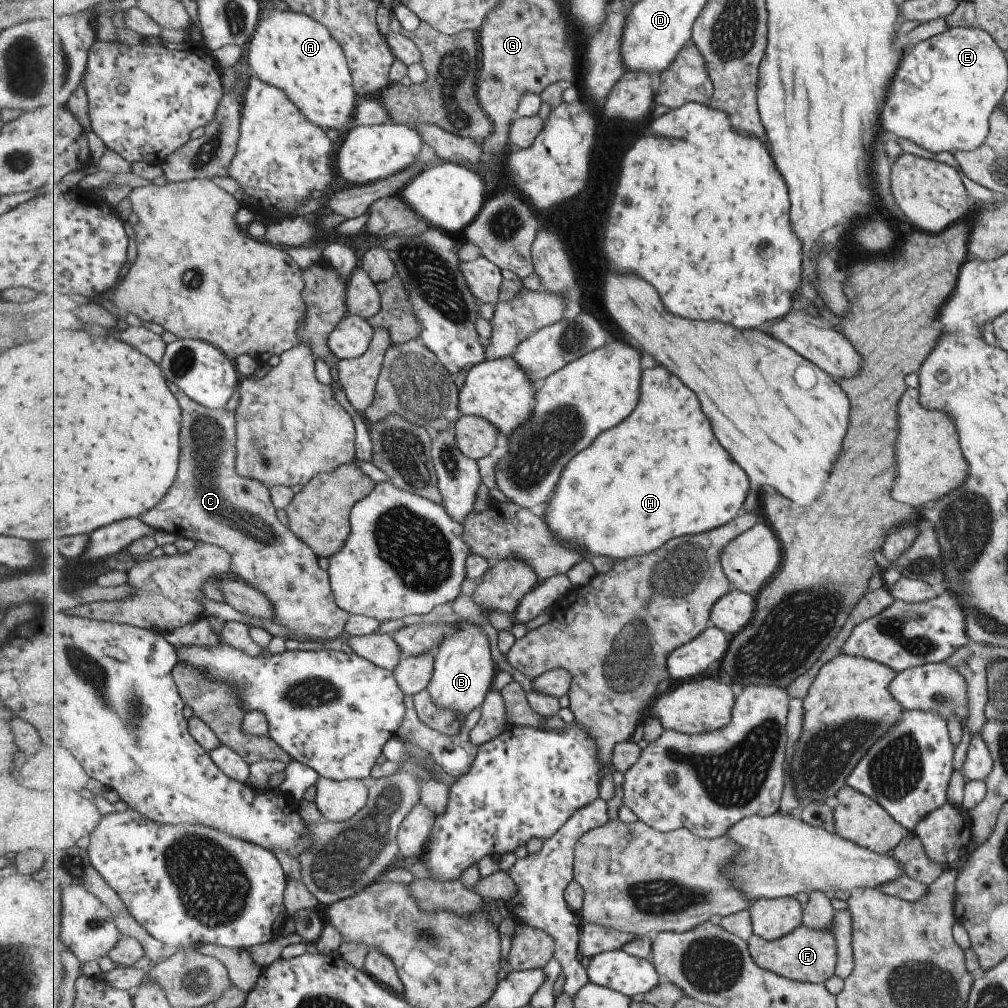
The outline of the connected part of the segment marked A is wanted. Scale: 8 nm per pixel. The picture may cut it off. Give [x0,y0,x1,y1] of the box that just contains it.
[248,4,357,130]

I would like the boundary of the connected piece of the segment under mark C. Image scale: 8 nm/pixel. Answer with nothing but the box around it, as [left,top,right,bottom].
[141,383,352,640]

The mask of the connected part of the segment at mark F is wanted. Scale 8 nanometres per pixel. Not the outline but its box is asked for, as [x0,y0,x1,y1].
[748,925,837,983]

